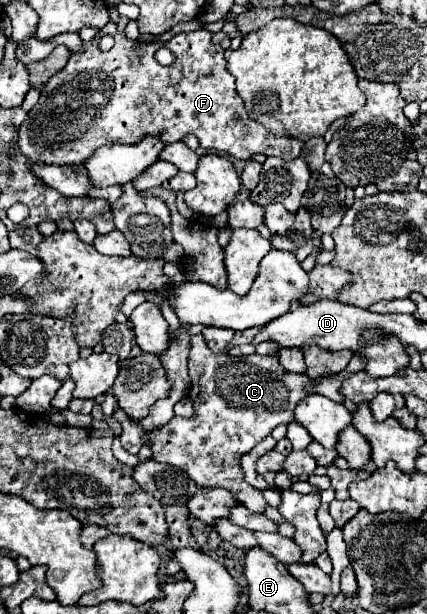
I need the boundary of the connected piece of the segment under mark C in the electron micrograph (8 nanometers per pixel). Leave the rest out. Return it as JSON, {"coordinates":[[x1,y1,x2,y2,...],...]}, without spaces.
{"coordinates":[[202,334,192,336,192,348,188,356,188,374,190,374,190,390,188,396,194,404,194,418,172,418,166,426,160,428,160,432,152,438,152,452,158,462,172,464,180,470,184,470,198,486,208,486,208,488,226,488,232,492,232,496,246,506,252,512,262,512,264,510,264,498,260,490,254,490,250,484,244,482,244,474,240,468,238,458,250,450,254,444,264,440,278,424,288,424,294,420,294,406,306,398,310,392,308,388,320,384,324,378,334,378,330,376,320,376,320,378,310,378,306,374,292,374,286,372,280,366,278,354,274,356,260,356,260,354,250,354,242,358,230,358,226,352,212,352,204,340]]}

